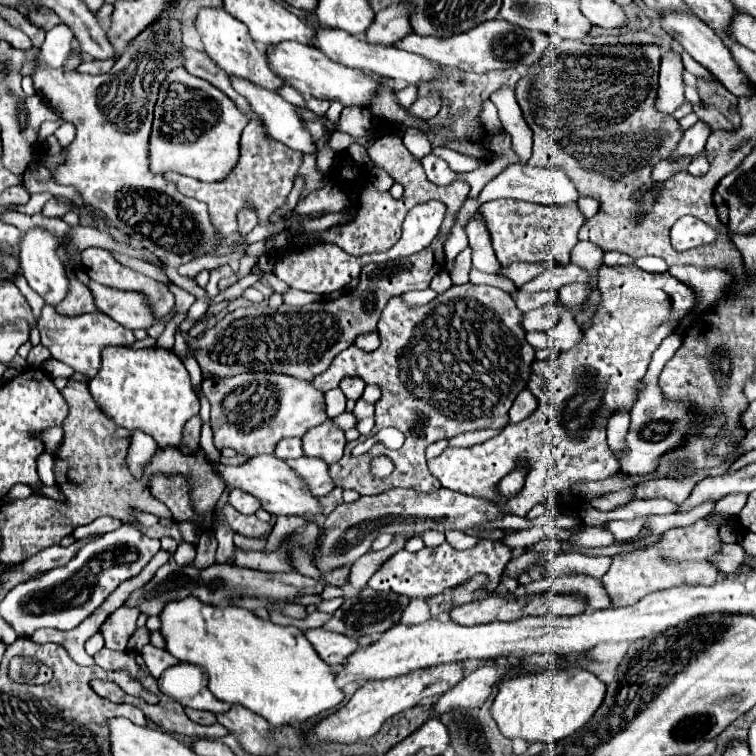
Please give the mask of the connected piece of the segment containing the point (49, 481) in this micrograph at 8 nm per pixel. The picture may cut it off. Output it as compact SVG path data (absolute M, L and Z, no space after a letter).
M44 452L37 460L37 472L42 483L46 486L54 486L54 456Z

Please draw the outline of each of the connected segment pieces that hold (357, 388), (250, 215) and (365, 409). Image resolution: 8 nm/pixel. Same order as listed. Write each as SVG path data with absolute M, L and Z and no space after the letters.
M344 378L344 380L340 382L340 390L344 392L345 397L355 401L361 398L364 392L364 386L366 386L366 384L364 384L360 378Z
M244 208L240 214L238 214L238 232L244 236L244 234L248 234L254 226L256 226L256 214L254 212L250 212L248 208Z
M358 400L352 414L356 416L356 422L360 422L360 420L364 420L368 416L374 416L374 406L372 404L366 404L364 400Z

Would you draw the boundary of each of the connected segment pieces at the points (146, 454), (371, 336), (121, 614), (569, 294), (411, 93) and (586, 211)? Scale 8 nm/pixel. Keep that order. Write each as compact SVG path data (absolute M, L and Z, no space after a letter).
M132 430L126 462L128 462L128 468L130 468L130 472L134 474L134 478L142 478L146 466L148 466L150 460L154 458L156 450L158 450L158 444L154 444L154 438L152 438L150 434Z
M376 330L374 332L366 332L366 336L358 336L358 340L354 342L358 348L362 348L363 350L374 351L378 346L380 346L380 340L378 340L378 334L376 334Z
M122 606L110 614L110 618L100 628L100 634L106 640L106 648L112 650L126 650L128 640L136 630L136 618L140 616L138 608Z
M568 284L558 292L558 296L568 308L576 308L588 296L588 286L586 284Z
M408 84L397 92L398 103L401 106L410 106L416 100L416 96L418 96L418 86L414 86L414 84Z
M580 198L578 200L578 210L582 212L584 218L592 218L598 212L598 202L594 198Z

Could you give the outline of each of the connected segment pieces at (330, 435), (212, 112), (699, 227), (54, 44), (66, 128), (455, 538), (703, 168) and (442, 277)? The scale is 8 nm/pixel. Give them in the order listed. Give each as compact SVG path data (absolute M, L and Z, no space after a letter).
M324 422L318 428L312 428L302 436L302 450L304 456L326 460L328 464L334 464L342 458L346 446L344 432L334 428L332 422Z
M176 68L164 80L156 102L150 132L150 172L170 170L204 182L222 180L238 162L240 134L246 124L248 116L224 92L198 76L190 76L184 68Z
M684 216L672 226L672 246L676 250L690 250L714 242L717 234L718 231L705 222L692 216Z
M56 24L45 36L40 48L40 62L47 63L52 68L61 67L72 50L72 40L72 30L66 24Z
M62 122L62 126L60 126L58 132L54 132L54 134L56 134L60 146L68 146L68 144L72 142L72 138L74 138L74 124Z
M448 532L446 542L456 550L466 550L466 548L474 548L474 544L478 544L480 538L464 534L464 532Z
M706 154L696 156L696 158L690 162L690 166L688 166L688 172L694 174L694 176L702 176L702 174L706 174L708 170L710 170L710 162L708 162Z
M442 270L440 274L436 274L436 276L432 278L432 282L430 282L430 288L436 290L436 292L444 292L444 290L448 290L450 286L452 286L452 282L450 282L450 274L448 274L446 270Z

